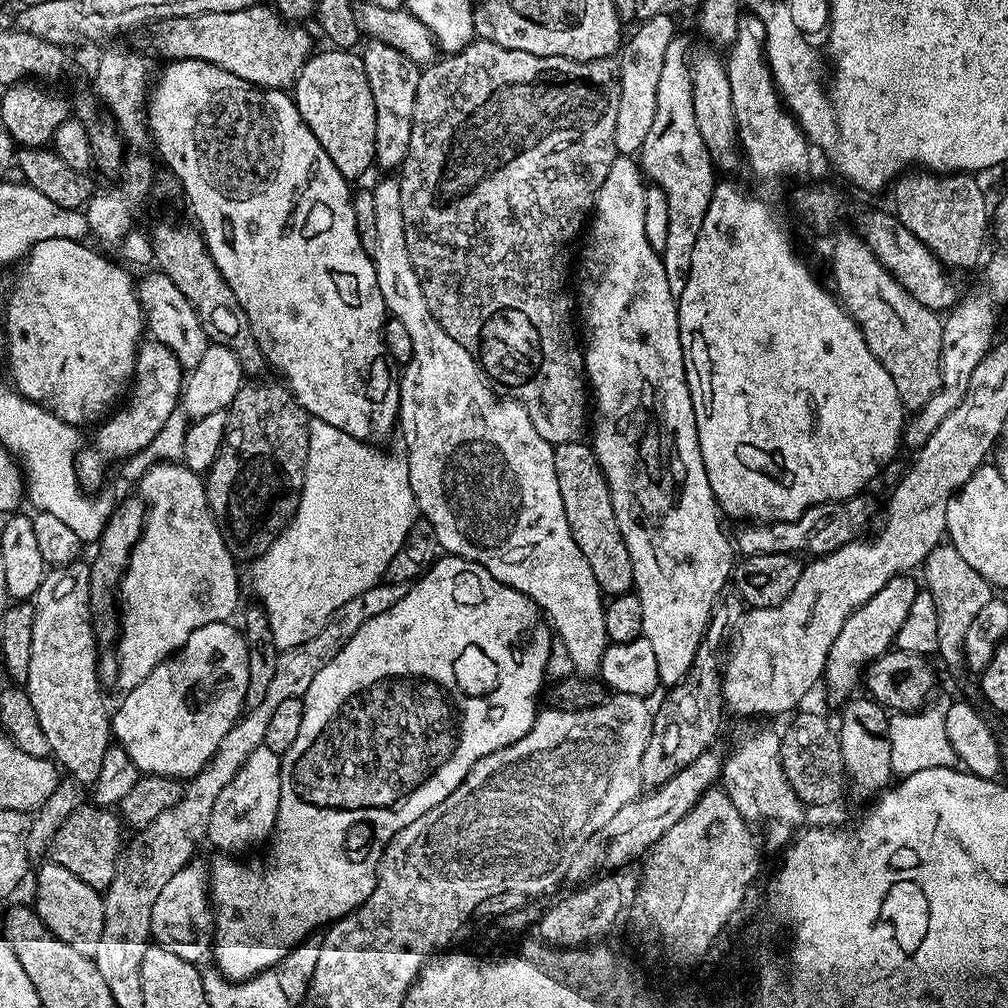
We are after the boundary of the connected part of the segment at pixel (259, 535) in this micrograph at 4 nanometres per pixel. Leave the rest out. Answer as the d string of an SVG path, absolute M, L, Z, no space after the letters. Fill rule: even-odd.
M248 382L244 387L238 390L238 394L234 398L232 405L228 407L228 425L224 431L224 445L220 447L220 452L216 455L216 461L206 473L206 487L208 489L208 501L210 502L210 510L212 517L216 520L216 524L220 527L222 538L226 542L228 549L232 551L233 557L237 561L249 560L255 561L264 555L268 548L279 538L281 532L288 527L293 516L296 515L296 507L300 505L300 491L304 488L304 471L306 470L306 462L308 461L308 447L310 446L310 417L304 411L292 395L291 388L280 384L256 384L260 382Z

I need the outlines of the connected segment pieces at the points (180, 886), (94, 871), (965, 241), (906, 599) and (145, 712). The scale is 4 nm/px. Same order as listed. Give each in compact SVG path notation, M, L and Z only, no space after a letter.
M189 862L182 870L178 870L178 874L174 874L174 878L170 878L170 882L166 882L162 894L158 894L158 902L154 902L150 926L151 939L159 947L183 960L200 962L210 952L214 935L214 913L208 890L209 869L196 863Z
M88 802L81 803L66 818L65 824L50 841L46 853L47 859L53 864L70 870L74 878L82 878L86 886L97 890L107 890L110 882L114 882L116 865L122 859L122 849L126 844L121 817L117 813L115 816L114 812L107 807L93 806Z
M912 170L901 175L894 184L896 219L948 270L972 268L976 263L979 265L985 255L984 239L990 236L990 200L988 204L976 180L979 179L975 175L966 172L933 174L927 170Z
M908 574L890 578L890 582L886 582L886 586L882 586L874 598L858 606L858 610L846 618L846 626L838 630L838 638L834 638L834 646L830 646L822 680L823 683L828 683L830 691L836 692L840 702L847 701L855 693L852 691L861 687L868 665L895 645L898 630L902 627L902 622L906 622L906 614L918 591L918 584L912 578Z
M214 622L194 630L175 656L163 660L134 690L123 693L120 709L111 713L115 743L123 748L136 769L149 776L191 778L208 767L219 743L241 719L248 689L248 647L243 631L232 622Z

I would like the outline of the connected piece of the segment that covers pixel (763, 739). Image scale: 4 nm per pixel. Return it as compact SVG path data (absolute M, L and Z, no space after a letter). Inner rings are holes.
M768 728L750 733L723 761L722 788L734 802L738 814L742 814L749 825L764 824L769 842L783 849L797 835L806 808L794 794L782 770L780 737L779 731L771 732Z

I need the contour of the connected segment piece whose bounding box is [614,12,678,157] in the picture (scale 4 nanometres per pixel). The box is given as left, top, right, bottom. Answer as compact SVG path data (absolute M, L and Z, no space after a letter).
M658 12L649 20L643 21L640 29L632 37L623 41L618 53L620 65L620 97L618 98L618 126L614 126L614 146L622 156L635 157L650 135L650 125L654 122L654 110L658 106L658 77L662 75L662 62L666 58L666 49L672 40L677 39L676 24L668 12Z

